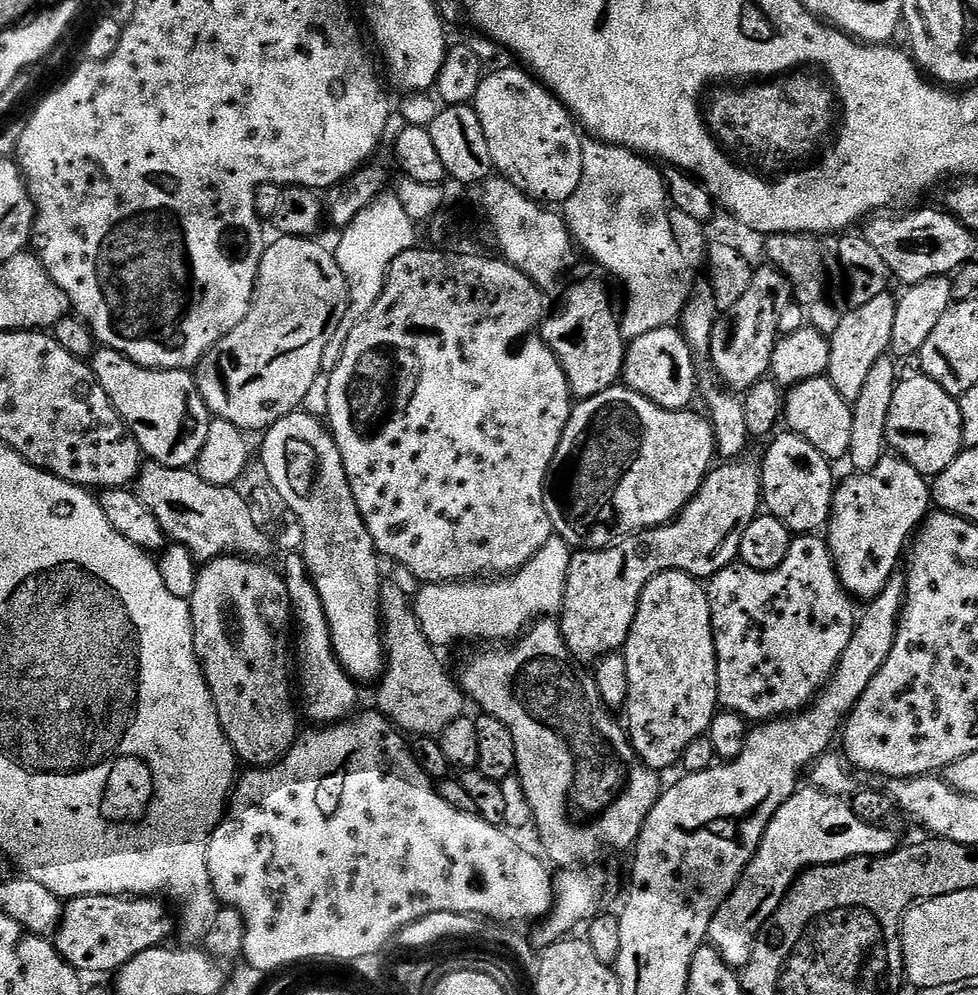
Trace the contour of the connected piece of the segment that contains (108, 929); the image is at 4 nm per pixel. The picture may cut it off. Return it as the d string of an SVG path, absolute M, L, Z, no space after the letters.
M79 896L63 905L60 922L54 929L56 953L81 974L109 972L115 974L134 954L163 945L172 930L172 920L159 899L151 896Z

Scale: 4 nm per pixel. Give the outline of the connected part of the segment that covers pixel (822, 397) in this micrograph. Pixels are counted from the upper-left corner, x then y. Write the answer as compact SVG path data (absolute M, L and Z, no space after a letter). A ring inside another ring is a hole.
M827 375L803 380L801 384L787 389L786 399L782 404L782 416L786 424L788 420L787 427L793 433L810 442L828 460L837 462L847 457L852 429L852 405L842 398L842 394L838 394Z

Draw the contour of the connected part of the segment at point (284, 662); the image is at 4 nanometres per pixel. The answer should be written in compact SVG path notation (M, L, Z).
M219 556L217 560L209 560L197 571L197 586L190 599L190 628L198 667L204 671L226 738L237 757L248 766L278 763L290 751L298 735L296 708L292 705L294 672L291 667L288 669L293 608L283 575L264 564L267 563L243 556Z

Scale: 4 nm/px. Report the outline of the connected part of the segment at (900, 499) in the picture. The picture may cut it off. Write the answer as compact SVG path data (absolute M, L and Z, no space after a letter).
M895 454L881 456L870 472L851 475L835 485L826 543L840 584L849 596L867 602L897 573L900 554L933 507L932 489L921 472Z

